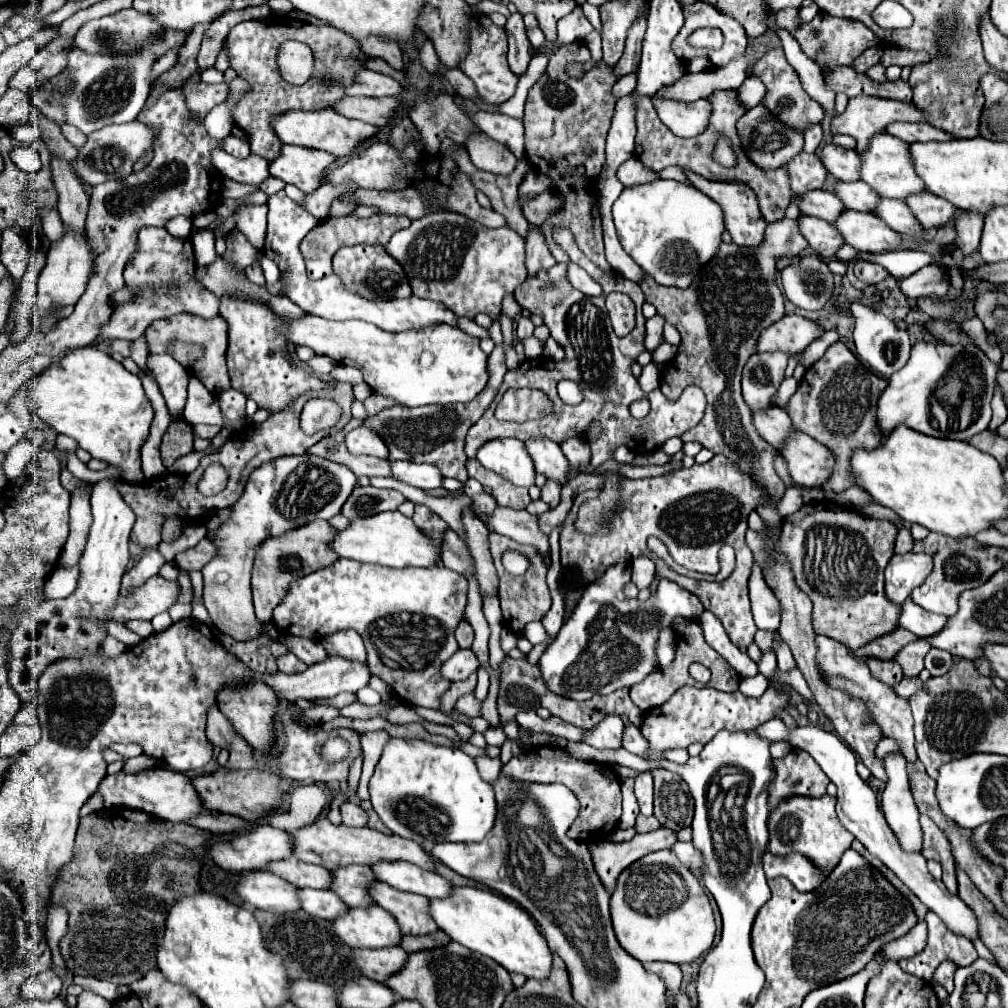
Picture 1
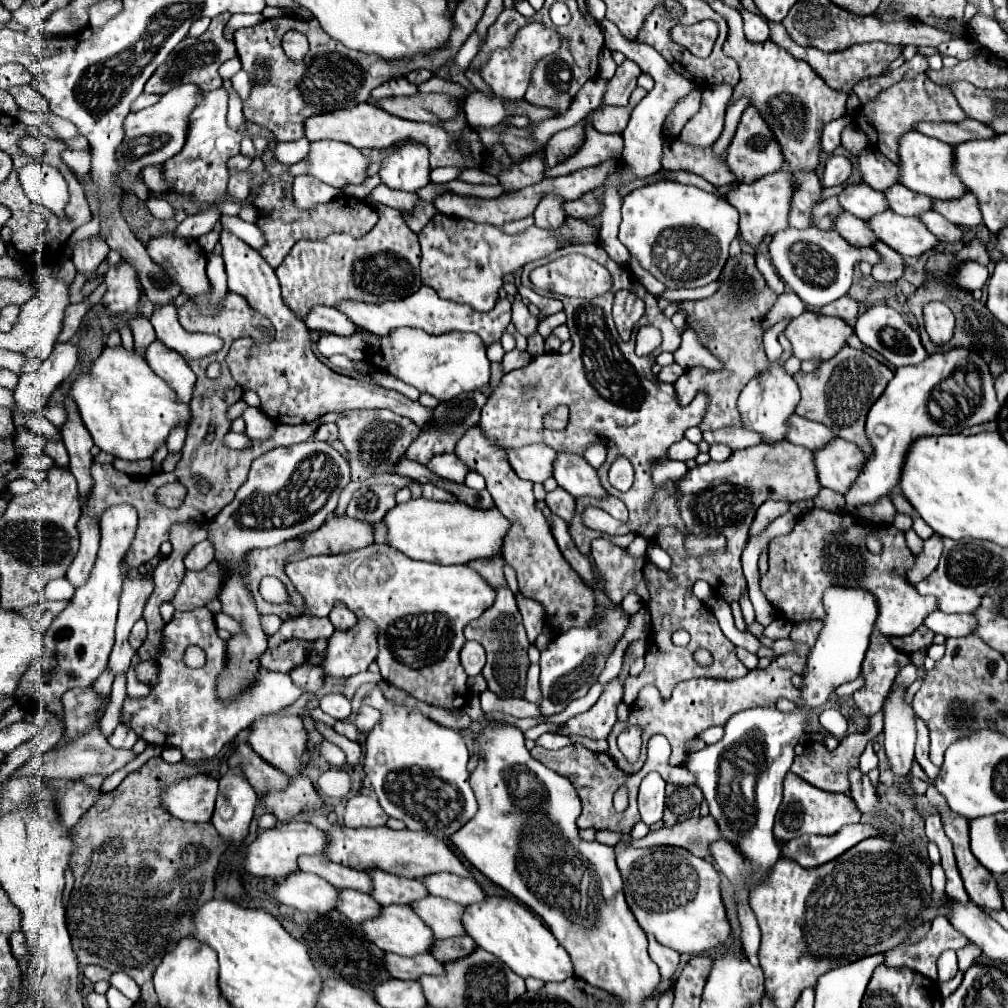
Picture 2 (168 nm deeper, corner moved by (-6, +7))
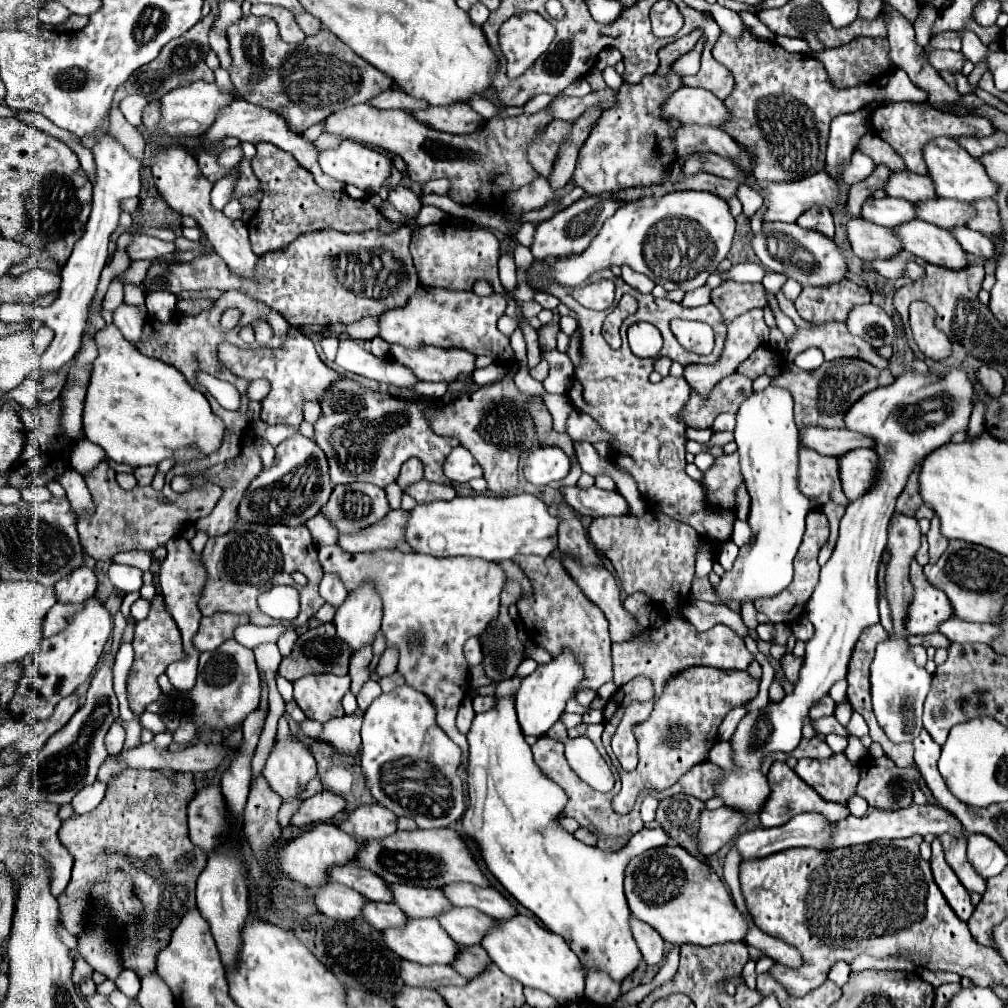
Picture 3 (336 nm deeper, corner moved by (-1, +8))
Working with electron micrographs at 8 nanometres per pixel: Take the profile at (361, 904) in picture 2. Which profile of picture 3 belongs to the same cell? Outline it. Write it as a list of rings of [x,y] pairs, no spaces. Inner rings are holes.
[[[369,902],[363,910],[363,918],[381,932],[389,928],[403,928],[409,920],[407,914],[397,904],[383,904],[383,902]]]

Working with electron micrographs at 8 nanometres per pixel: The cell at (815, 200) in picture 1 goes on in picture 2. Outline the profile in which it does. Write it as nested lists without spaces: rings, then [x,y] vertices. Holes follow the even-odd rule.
[[[846,185],[842,193],[838,195],[840,207],[860,219],[868,219],[880,211],[886,211],[888,207],[884,205],[884,195],[880,191],[870,189],[868,185]]]

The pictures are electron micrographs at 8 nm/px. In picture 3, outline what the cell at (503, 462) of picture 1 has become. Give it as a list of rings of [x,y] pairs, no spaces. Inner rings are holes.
[[[547,446],[529,452],[523,474],[531,484],[547,486],[551,482],[563,480],[569,474],[569,468],[571,468],[569,456],[557,446]]]

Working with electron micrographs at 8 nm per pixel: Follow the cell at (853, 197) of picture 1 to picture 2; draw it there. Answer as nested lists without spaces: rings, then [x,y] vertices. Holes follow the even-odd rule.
[[[896,183],[884,191],[884,197],[888,201],[888,209],[898,215],[916,215],[920,209],[932,209],[932,199],[912,193],[904,189],[904,185]]]

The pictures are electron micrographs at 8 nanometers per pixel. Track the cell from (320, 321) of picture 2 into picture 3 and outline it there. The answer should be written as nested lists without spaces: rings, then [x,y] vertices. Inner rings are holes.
[[[379,316],[363,318],[363,320],[347,326],[347,332],[355,340],[373,340],[375,336],[379,336]]]

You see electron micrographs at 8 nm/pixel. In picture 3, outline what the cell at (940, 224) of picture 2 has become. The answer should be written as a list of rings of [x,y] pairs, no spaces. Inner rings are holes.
[[[965,226],[963,228],[953,228],[951,232],[959,240],[959,244],[965,248],[965,252],[969,252],[977,258],[983,258],[983,260],[989,260],[989,258],[997,256],[995,242],[991,238],[987,238],[985,234],[975,232],[971,228],[965,228]]]

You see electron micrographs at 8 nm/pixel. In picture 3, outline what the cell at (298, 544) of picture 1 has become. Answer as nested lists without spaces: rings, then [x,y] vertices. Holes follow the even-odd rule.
[[[391,510],[379,524],[365,528],[355,536],[341,536],[339,546],[347,552],[375,552],[375,550],[393,550],[399,542],[405,542],[405,524],[409,512]]]

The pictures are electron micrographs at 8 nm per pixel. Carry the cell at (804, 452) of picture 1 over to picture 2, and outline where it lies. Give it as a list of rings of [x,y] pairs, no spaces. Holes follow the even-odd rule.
[[[840,437],[814,451],[814,467],[822,487],[846,493],[864,465],[864,453]]]

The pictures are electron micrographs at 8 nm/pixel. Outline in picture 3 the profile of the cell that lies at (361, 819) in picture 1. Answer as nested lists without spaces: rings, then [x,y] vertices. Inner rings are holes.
[[[381,804],[359,806],[349,814],[349,822],[355,826],[359,840],[379,840],[397,832],[397,816]]]

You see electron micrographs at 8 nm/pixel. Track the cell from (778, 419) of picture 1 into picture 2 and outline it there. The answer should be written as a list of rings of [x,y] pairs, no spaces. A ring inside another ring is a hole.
[[[792,415],[790,421],[788,421],[788,433],[786,433],[786,439],[794,445],[800,445],[800,447],[806,447],[810,451],[816,451],[820,449],[820,445],[828,443],[828,439],[832,439],[834,433],[822,425],[822,423],[816,423],[816,421],[808,421],[800,415]]]

